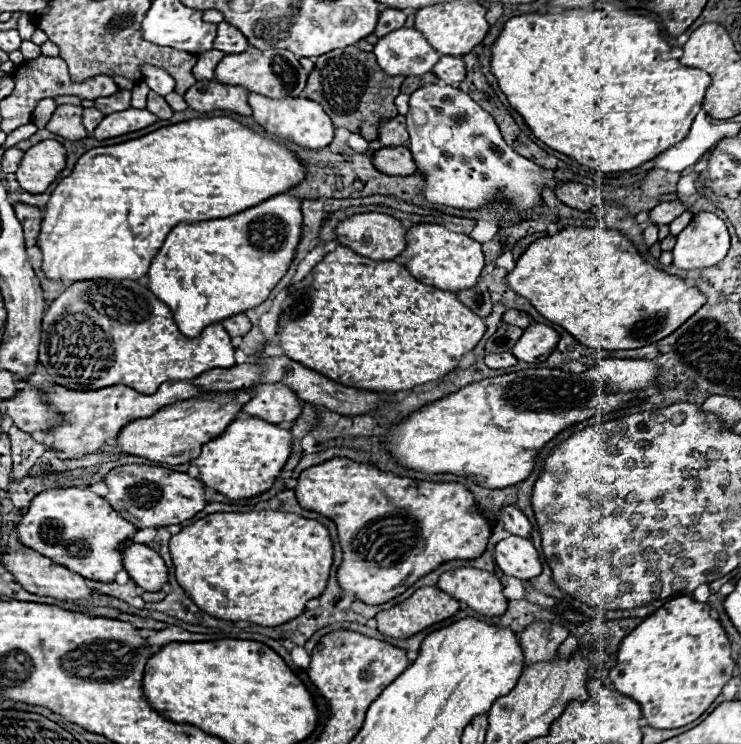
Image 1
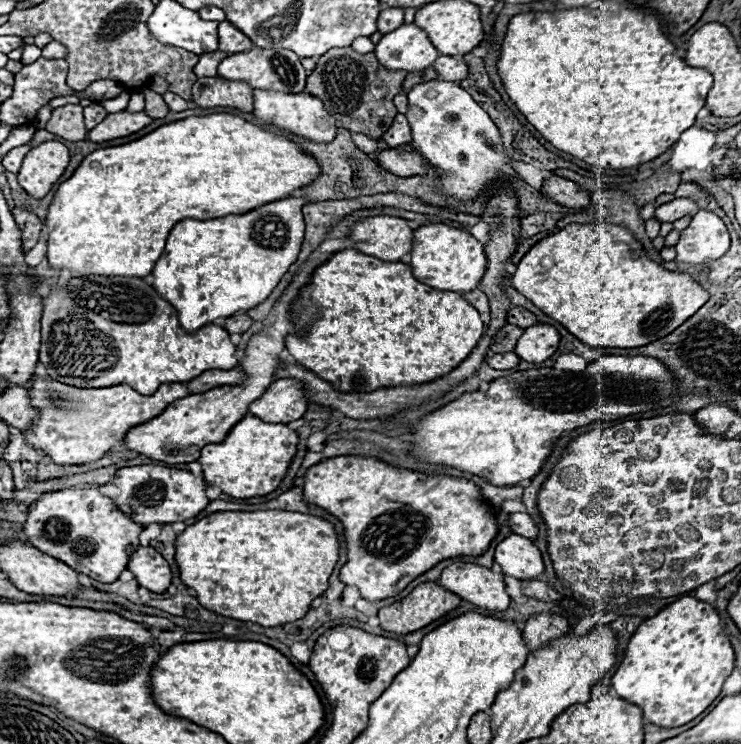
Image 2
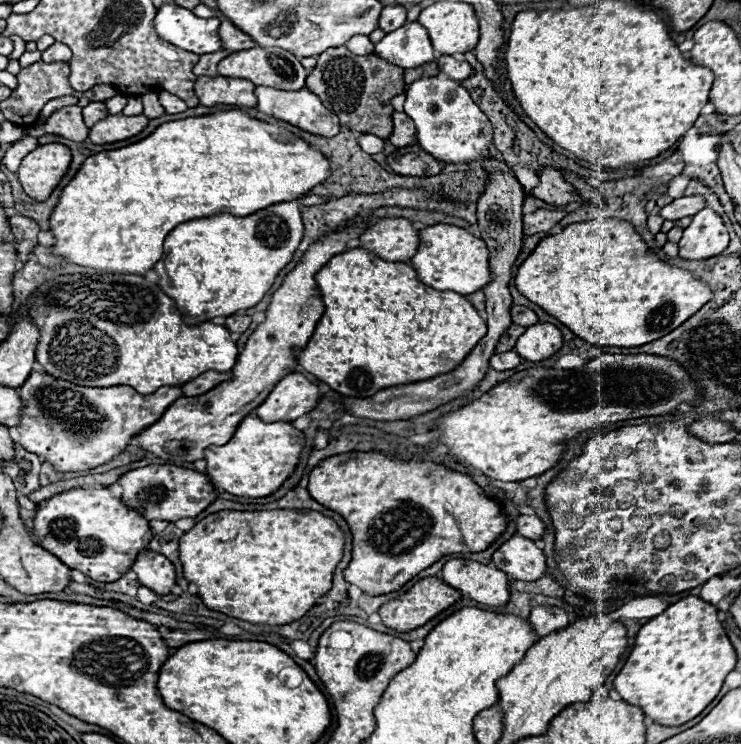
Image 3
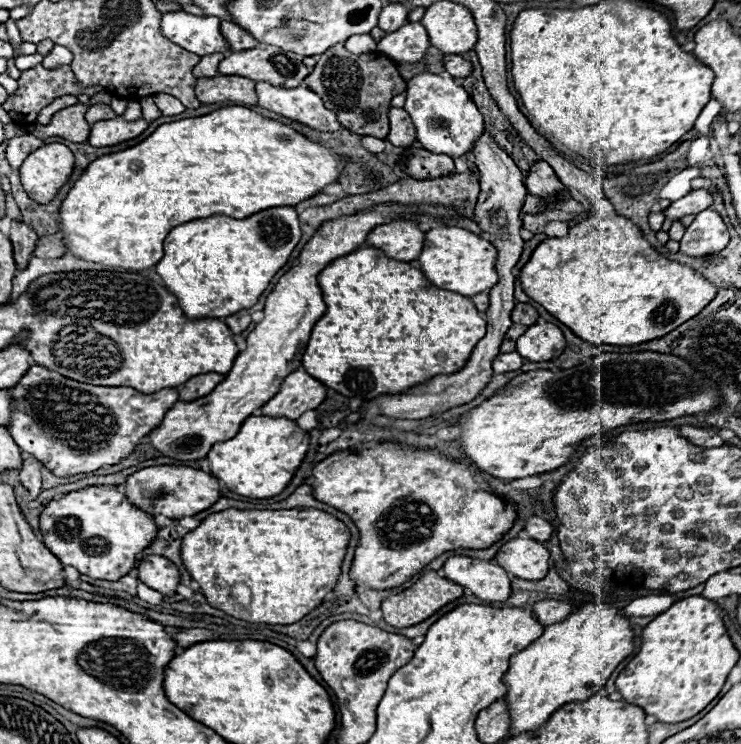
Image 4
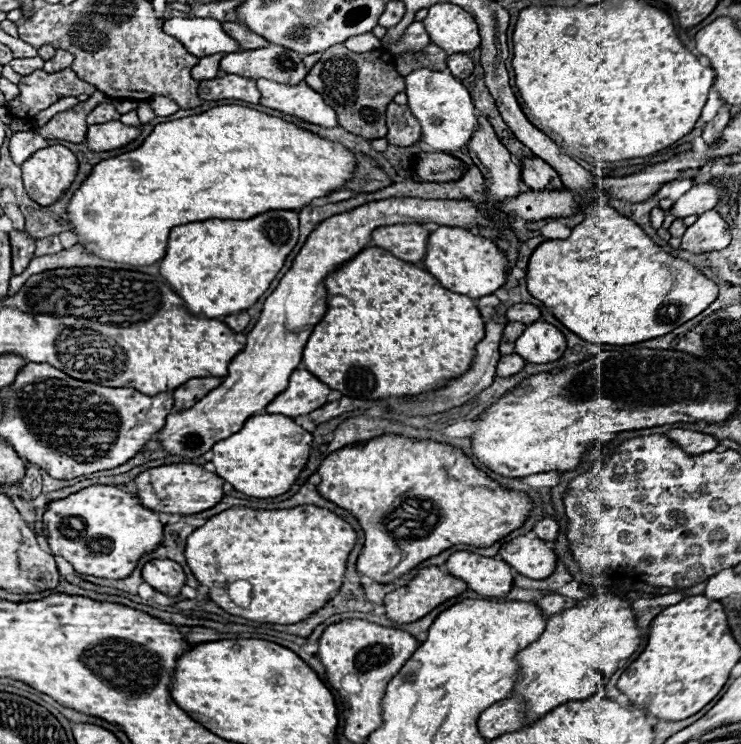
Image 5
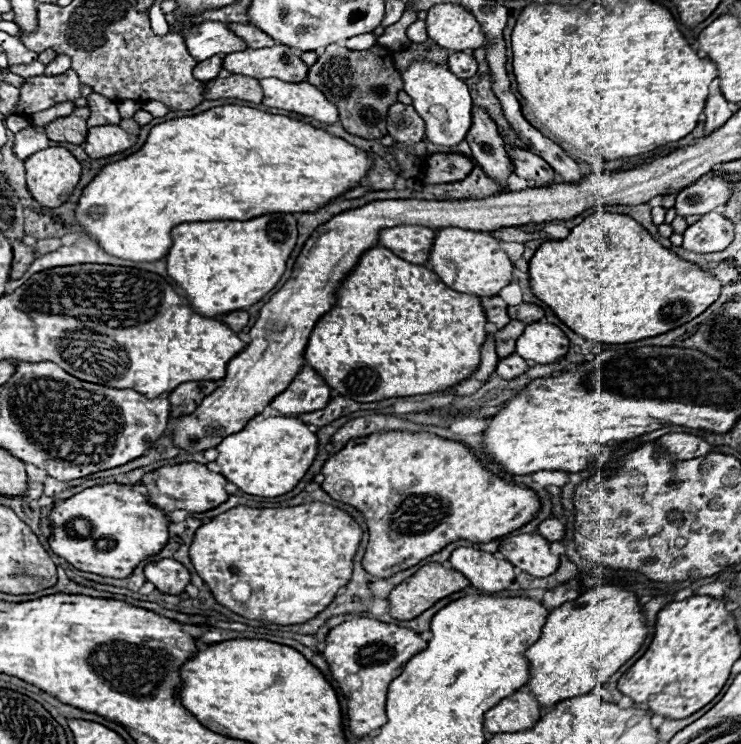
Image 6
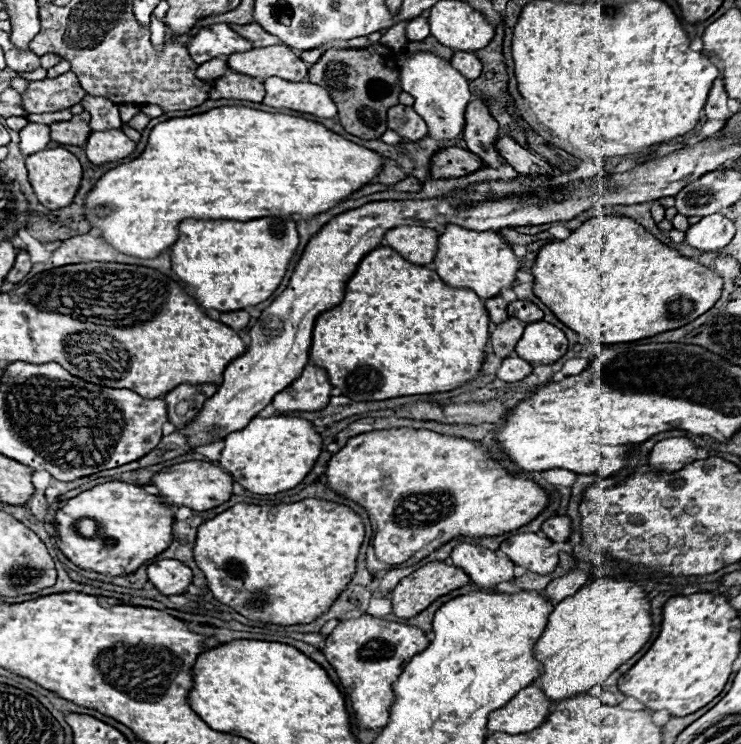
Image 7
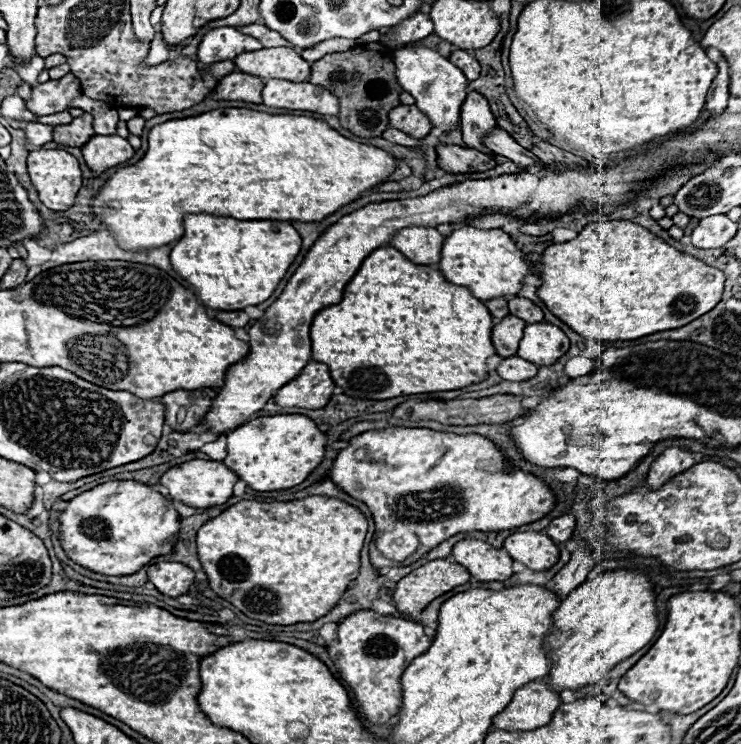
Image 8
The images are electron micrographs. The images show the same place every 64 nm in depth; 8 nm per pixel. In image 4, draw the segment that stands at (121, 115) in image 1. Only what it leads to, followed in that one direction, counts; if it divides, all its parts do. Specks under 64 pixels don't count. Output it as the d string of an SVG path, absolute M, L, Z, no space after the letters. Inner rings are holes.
M116 116L112 120L102 120L102 122L92 124L88 144L96 148L116 146L116 144L122 144L126 140L140 136L146 130L146 126L148 124L142 118L134 122L126 122L122 116Z

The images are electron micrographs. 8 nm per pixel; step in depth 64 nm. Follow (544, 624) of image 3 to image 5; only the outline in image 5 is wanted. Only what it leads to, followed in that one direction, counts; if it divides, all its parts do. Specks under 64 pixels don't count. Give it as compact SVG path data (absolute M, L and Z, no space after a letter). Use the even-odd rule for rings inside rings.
M556 592L556 594L548 594L548 596L544 596L544 598L538 602L538 606L540 606L542 612L546 614L546 618L550 618L550 616L554 616L554 614L558 614L558 612L562 612L562 610L574 606L574 604L576 604L576 600L566 598L566 596L558 594L558 592Z

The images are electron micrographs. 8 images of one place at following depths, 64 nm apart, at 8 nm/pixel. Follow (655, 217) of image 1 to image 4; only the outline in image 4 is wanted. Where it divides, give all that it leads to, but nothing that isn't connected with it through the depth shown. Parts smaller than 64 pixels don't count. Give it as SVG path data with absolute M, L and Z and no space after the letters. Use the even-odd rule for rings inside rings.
M700 188L700 190L690 190L684 198L672 202L672 204L664 210L664 214L666 214L668 218L680 220L680 218L684 218L684 216L688 216L688 214L698 214L698 212L710 208L712 202L714 202L714 200L712 200L712 194L710 194L708 190L704 190L704 188Z

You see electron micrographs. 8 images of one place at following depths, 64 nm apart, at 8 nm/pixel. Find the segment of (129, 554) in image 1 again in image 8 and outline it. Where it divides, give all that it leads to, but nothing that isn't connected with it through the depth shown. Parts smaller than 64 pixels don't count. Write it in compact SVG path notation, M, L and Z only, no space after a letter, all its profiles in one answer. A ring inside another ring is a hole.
M158 562L148 568L148 580L166 596L182 596L194 584L194 572L180 562Z

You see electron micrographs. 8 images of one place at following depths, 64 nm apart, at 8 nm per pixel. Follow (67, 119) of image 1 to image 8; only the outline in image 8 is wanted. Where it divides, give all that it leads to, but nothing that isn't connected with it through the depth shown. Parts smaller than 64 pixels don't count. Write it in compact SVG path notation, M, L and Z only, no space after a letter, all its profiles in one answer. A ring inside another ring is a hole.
M84 112L80 118L74 118L70 124L54 126L54 142L72 148L82 148L92 134L92 116L88 112Z

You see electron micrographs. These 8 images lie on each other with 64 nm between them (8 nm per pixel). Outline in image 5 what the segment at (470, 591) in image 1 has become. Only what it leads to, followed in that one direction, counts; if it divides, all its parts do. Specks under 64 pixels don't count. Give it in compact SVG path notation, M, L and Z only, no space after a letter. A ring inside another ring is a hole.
M468 550L454 552L446 562L446 570L462 578L470 590L488 598L506 596L514 578L512 568L504 560L486 558Z

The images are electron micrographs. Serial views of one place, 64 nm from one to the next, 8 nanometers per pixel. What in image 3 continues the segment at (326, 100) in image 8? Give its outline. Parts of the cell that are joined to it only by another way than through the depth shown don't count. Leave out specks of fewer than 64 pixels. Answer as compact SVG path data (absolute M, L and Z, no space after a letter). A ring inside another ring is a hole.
M256 86L258 108L284 122L290 122L306 132L318 136L338 134L340 122L330 110L326 110L316 94L306 88L300 90L276 90L270 86Z

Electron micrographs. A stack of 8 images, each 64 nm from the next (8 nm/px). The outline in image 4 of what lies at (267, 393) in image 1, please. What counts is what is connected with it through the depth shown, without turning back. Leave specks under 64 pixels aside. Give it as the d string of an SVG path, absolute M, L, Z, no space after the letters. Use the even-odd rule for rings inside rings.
M304 370L292 372L278 394L262 406L264 416L284 416L296 420L308 410L316 410L326 400L326 386Z

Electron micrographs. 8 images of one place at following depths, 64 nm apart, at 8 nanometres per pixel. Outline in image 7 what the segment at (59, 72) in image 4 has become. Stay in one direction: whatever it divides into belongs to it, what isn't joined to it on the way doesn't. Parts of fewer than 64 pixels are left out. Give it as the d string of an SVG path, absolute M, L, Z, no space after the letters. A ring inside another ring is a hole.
M66 72L58 78L46 78L40 82L30 82L26 94L22 94L22 106L28 114L58 112L78 104L86 92L78 84L74 72Z

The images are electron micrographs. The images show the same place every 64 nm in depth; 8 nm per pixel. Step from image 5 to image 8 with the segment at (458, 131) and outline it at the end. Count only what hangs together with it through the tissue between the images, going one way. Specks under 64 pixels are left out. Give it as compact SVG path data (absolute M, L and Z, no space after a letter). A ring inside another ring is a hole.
M406 46L394 50L396 78L400 86L416 98L416 106L428 114L436 130L450 130L458 124L460 106L466 100L466 76L450 60L426 46Z

